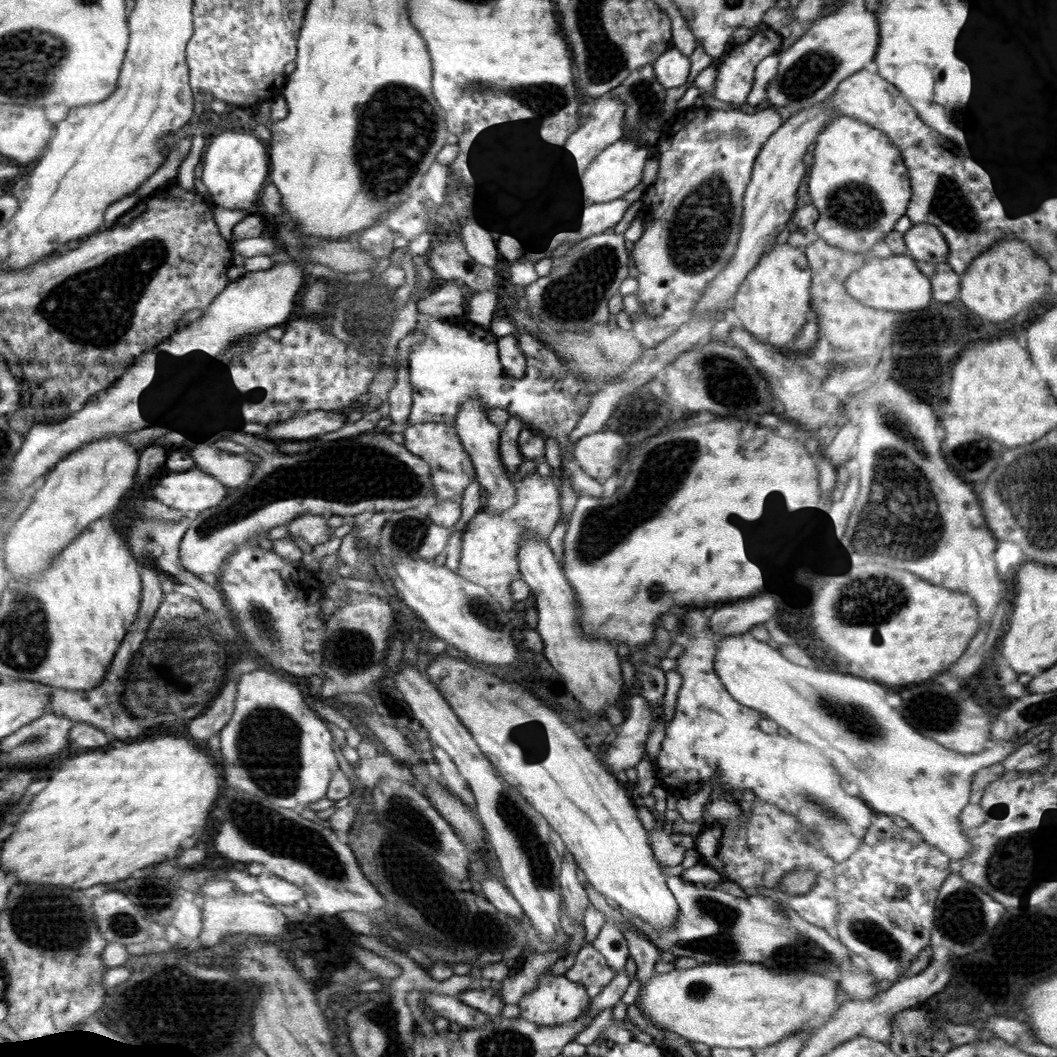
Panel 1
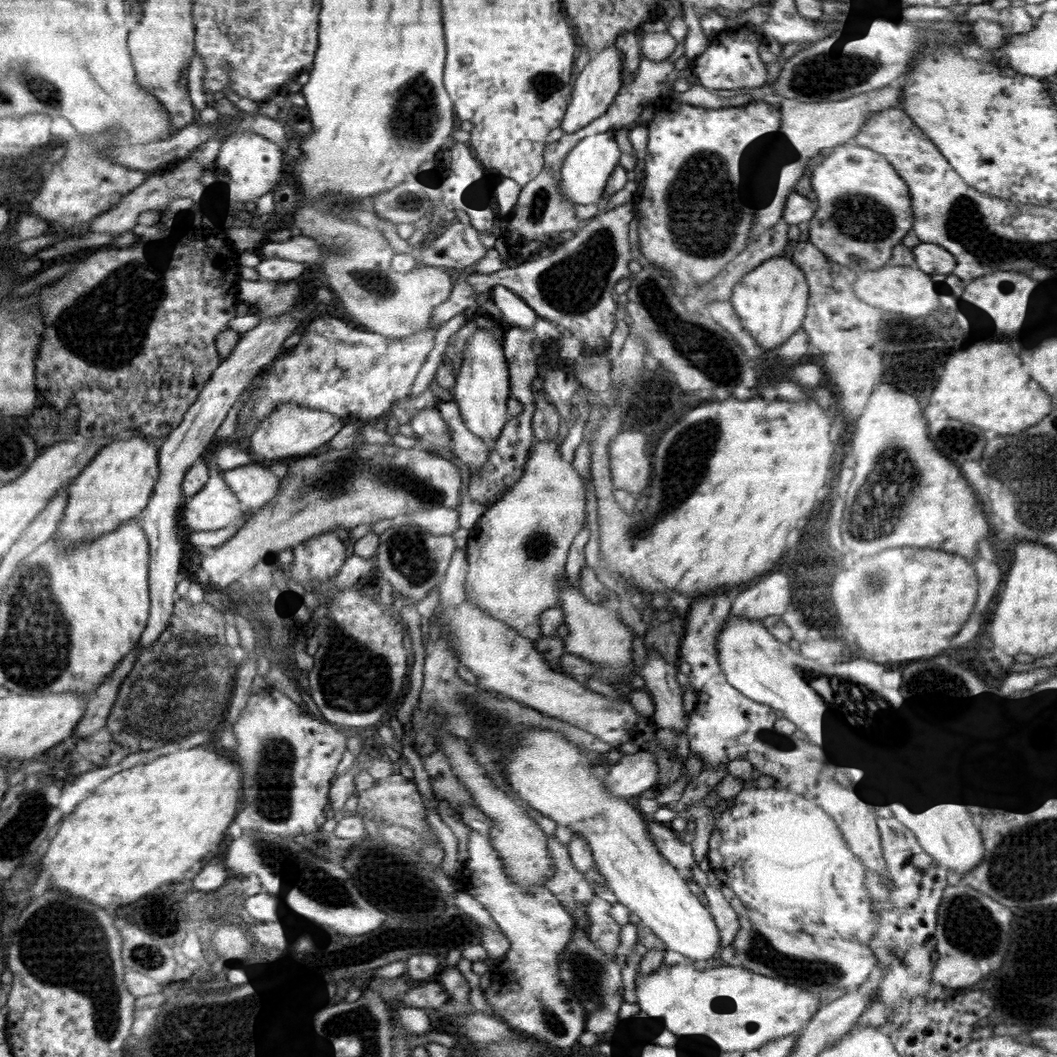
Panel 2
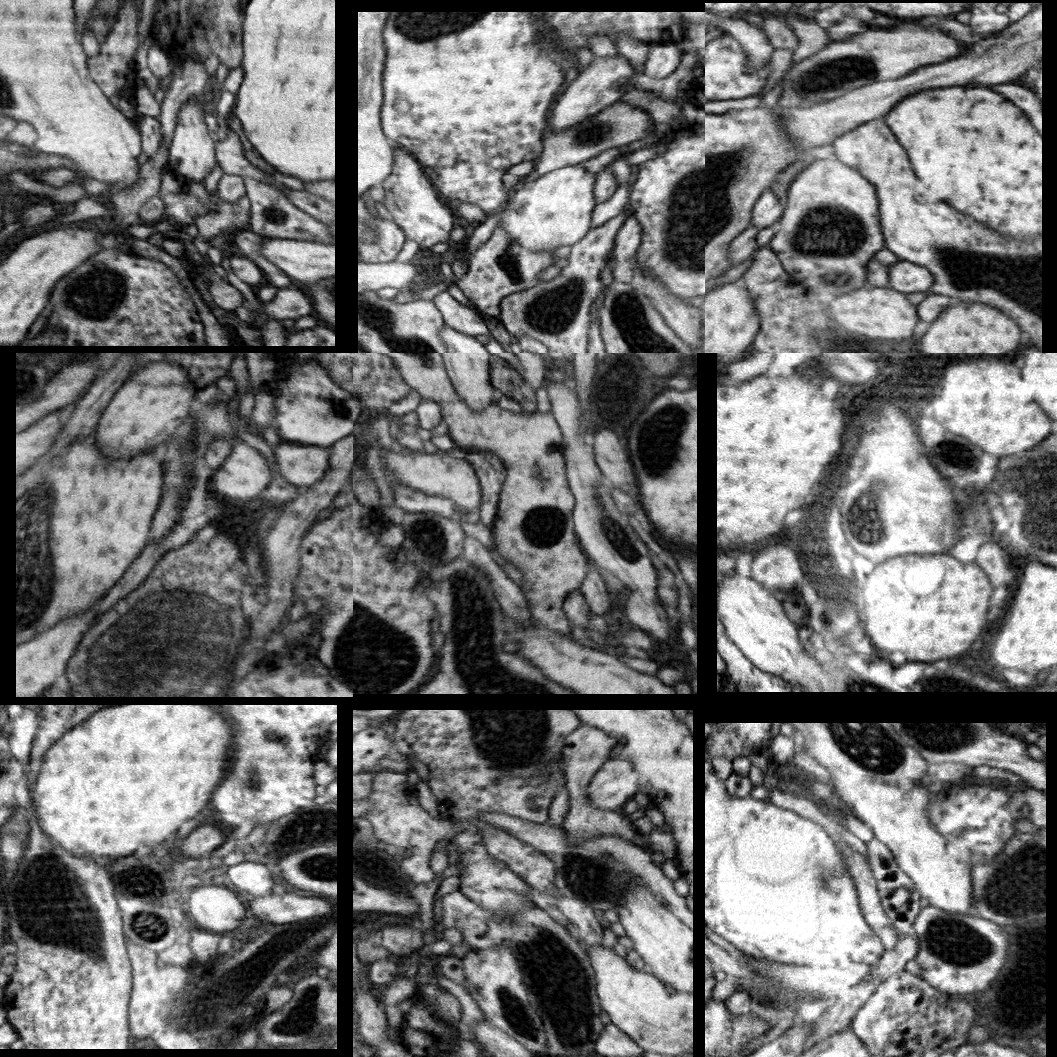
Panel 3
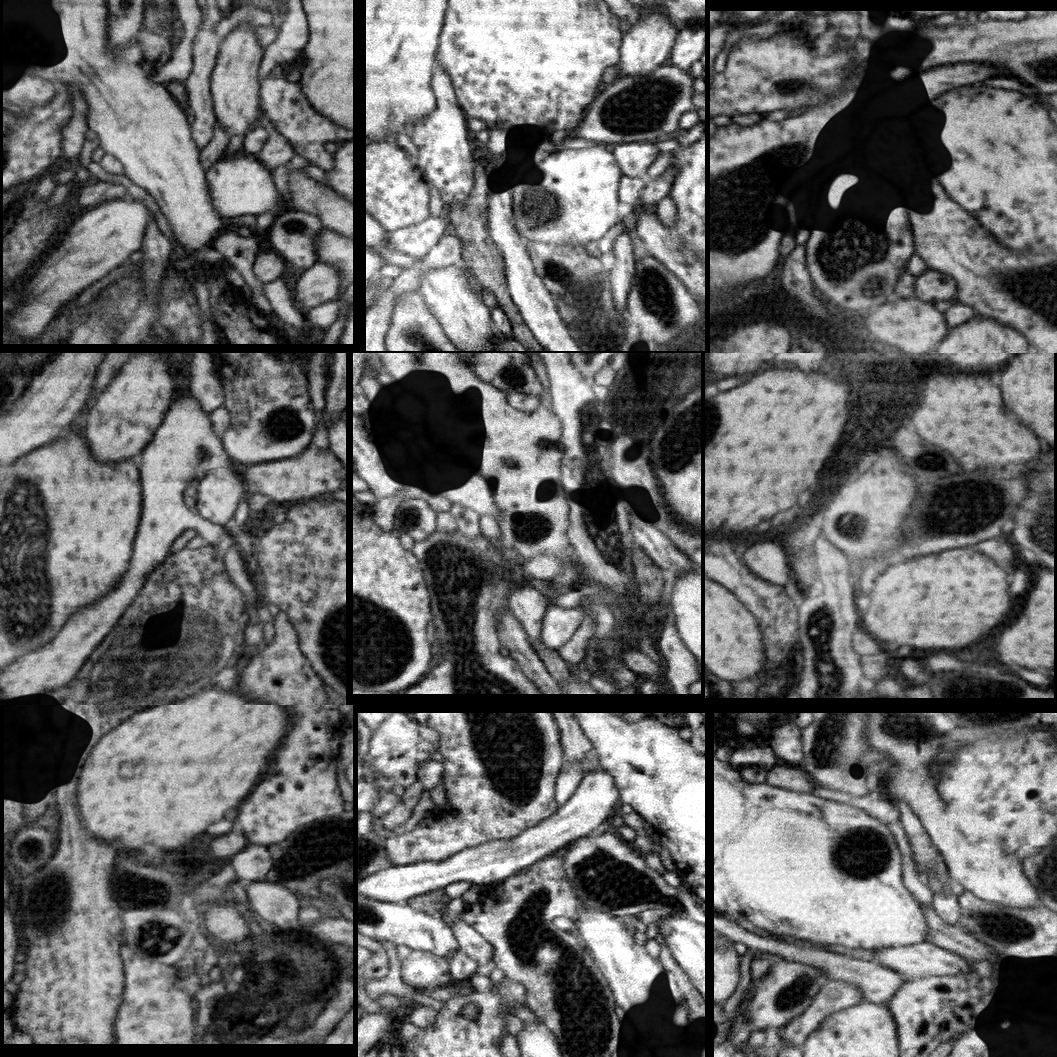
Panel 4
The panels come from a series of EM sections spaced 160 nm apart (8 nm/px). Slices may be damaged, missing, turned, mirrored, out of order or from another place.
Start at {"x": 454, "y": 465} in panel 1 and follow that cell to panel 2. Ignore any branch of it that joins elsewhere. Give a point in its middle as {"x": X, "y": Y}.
{"x": 430, "y": 427}

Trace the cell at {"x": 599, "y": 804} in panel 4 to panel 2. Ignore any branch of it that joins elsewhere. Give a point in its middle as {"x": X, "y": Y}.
{"x": 635, "y": 773}

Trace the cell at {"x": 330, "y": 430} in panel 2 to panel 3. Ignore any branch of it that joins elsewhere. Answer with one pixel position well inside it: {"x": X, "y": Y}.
{"x": 315, "y": 409}

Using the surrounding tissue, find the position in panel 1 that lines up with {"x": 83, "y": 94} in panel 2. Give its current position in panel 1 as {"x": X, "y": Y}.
{"x": 86, "y": 76}

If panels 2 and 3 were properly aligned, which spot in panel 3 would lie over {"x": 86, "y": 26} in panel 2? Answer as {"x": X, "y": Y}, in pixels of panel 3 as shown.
{"x": 46, "y": 44}

